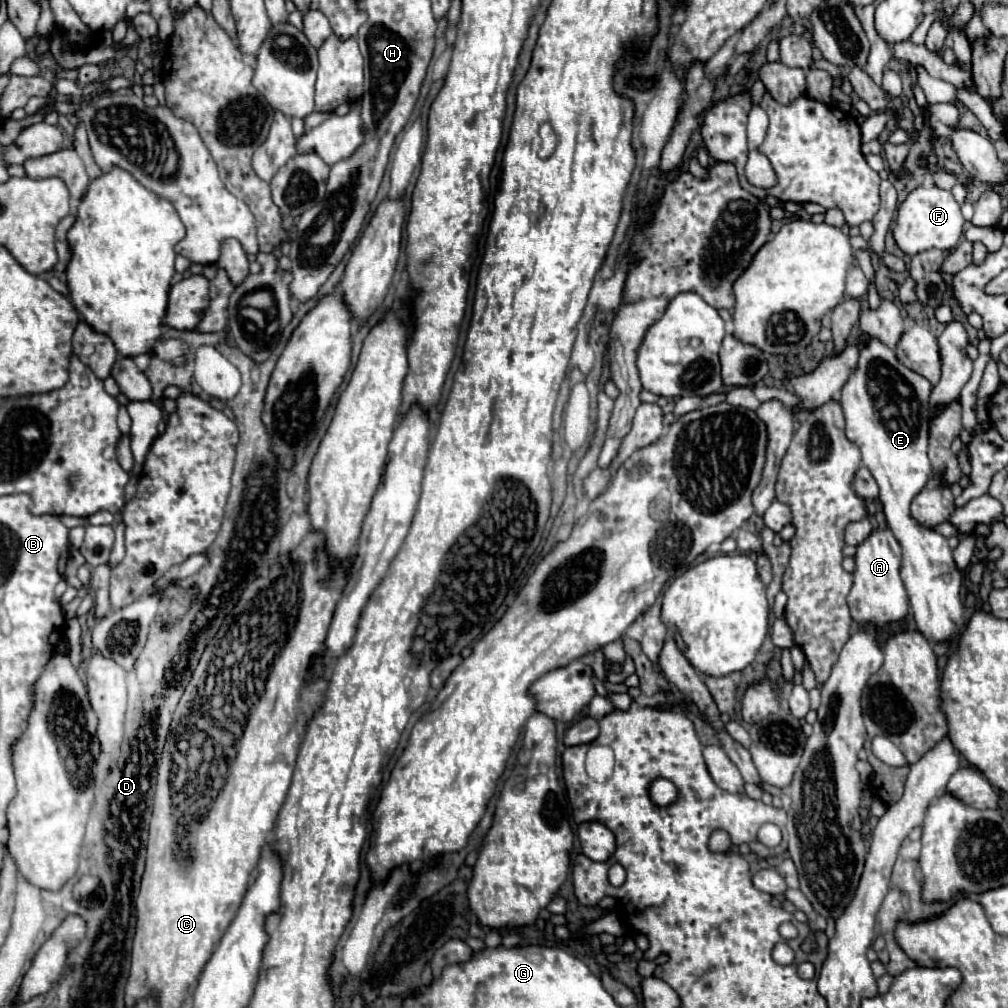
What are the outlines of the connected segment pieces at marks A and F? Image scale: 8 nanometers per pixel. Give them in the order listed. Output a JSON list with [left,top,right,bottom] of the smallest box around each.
[[848,527,908,627],[894,185,964,255]]

